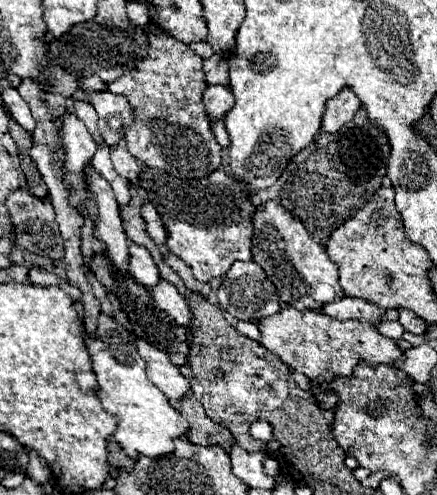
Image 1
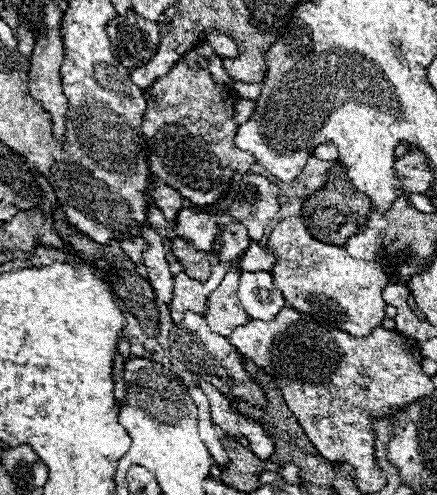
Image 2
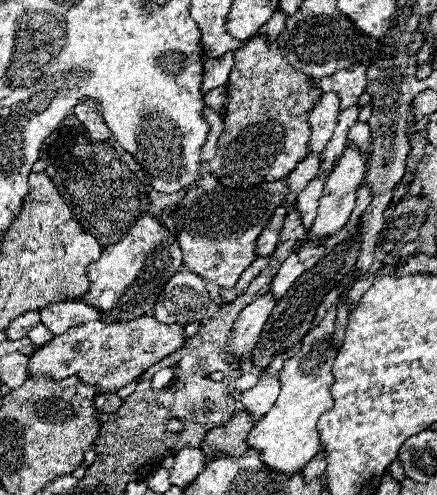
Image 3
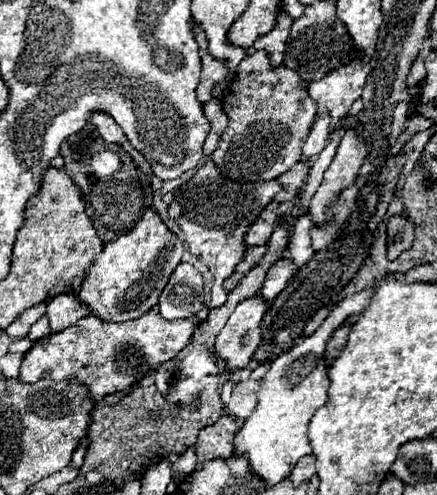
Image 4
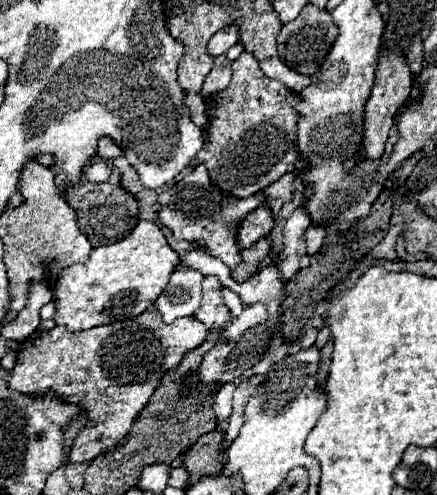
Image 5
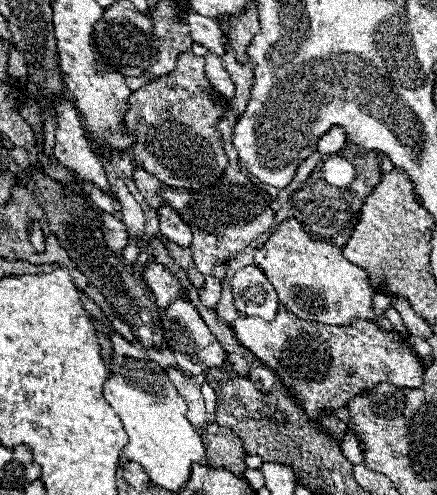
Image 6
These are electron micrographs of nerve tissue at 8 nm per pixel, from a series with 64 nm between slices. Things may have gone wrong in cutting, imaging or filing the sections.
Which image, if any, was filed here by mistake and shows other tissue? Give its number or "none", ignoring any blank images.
none

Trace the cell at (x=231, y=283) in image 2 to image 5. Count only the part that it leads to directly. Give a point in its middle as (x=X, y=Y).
(x=213, y=313)

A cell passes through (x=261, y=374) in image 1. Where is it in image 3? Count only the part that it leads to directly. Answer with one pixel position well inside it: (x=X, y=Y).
(x=192, y=386)

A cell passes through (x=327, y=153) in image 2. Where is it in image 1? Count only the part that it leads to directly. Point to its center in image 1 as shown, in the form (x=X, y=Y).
(x=340, y=110)

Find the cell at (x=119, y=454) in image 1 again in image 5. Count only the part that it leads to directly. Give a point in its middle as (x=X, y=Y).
(x=295, y=483)

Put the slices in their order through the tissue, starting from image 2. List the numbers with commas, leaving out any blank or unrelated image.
2, 5, 6, 4, 3, 1

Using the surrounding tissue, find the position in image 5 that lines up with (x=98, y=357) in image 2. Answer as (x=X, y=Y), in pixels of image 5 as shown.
(x=340, y=358)

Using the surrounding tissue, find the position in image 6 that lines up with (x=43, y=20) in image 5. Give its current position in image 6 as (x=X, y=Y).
(x=393, y=20)

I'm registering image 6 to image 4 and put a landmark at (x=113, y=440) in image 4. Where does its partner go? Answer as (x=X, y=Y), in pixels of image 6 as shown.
(x=320, y=444)

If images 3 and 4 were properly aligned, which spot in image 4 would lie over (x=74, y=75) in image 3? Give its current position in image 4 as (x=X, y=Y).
(x=84, y=70)

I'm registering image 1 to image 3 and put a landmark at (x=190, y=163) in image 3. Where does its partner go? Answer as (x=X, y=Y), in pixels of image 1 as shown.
(x=245, y=157)

